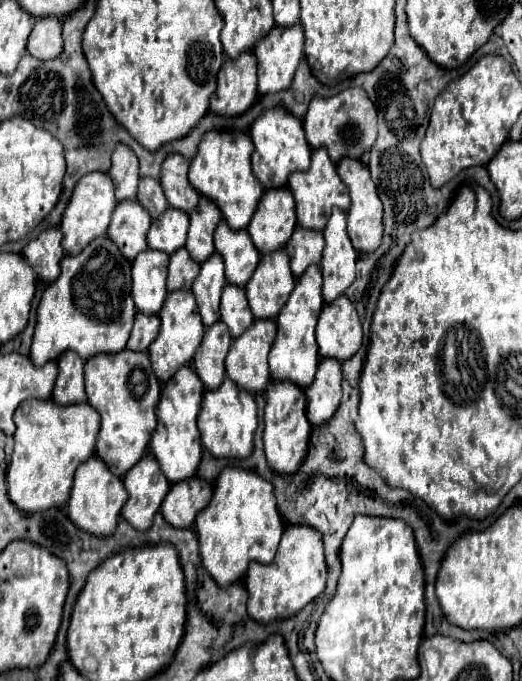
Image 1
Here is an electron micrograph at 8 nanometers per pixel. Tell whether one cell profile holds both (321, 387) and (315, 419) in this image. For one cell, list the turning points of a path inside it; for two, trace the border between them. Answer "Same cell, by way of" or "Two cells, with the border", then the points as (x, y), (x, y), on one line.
Same cell, by way of (324, 404)

